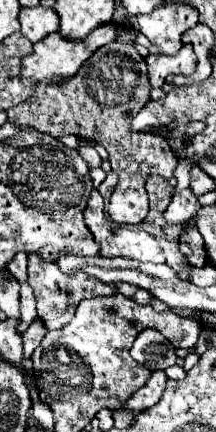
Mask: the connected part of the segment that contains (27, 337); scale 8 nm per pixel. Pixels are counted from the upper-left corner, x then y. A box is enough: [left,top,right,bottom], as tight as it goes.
[22,320,46,358]

